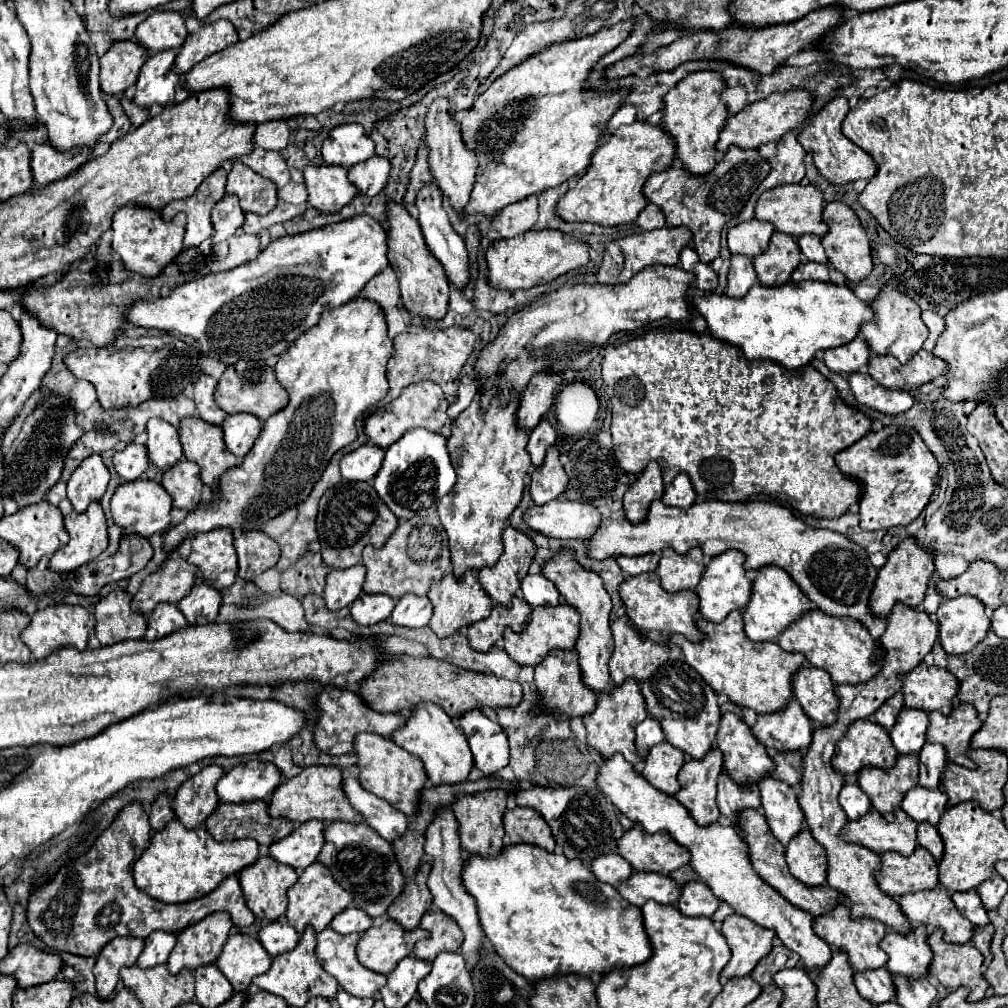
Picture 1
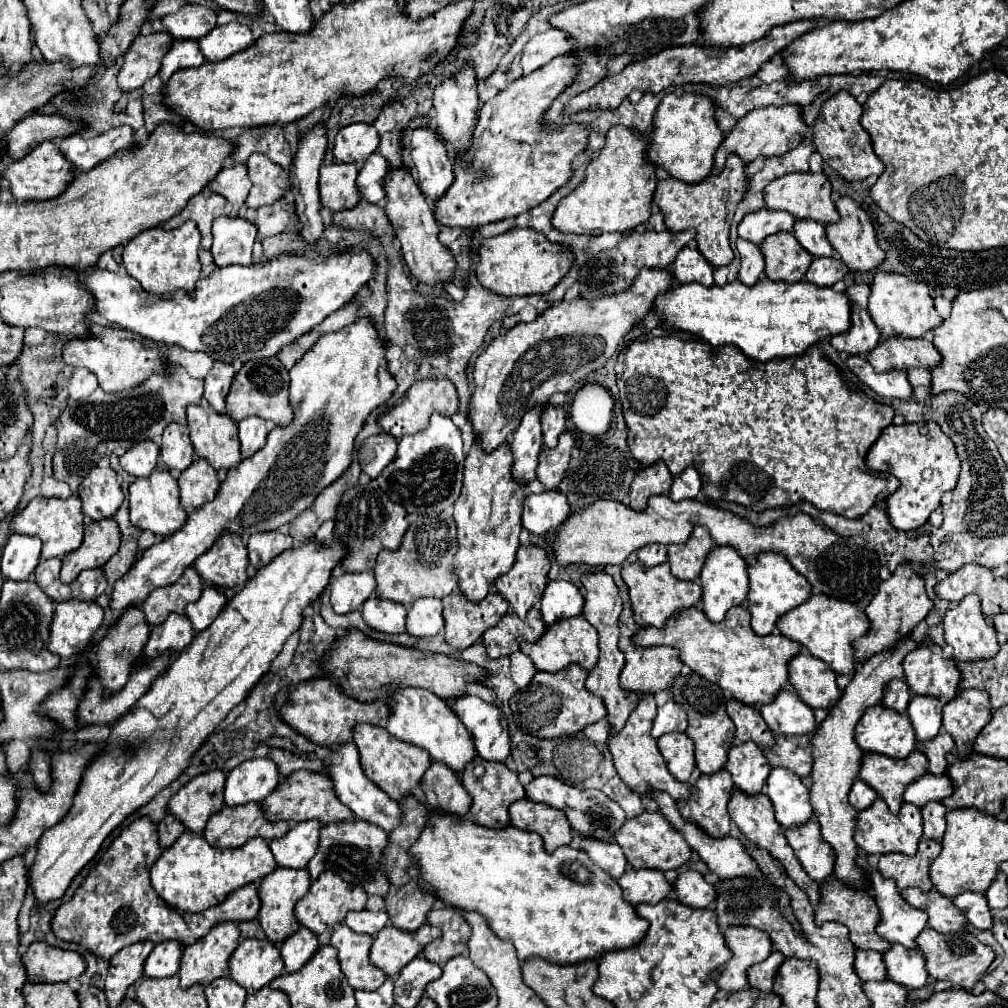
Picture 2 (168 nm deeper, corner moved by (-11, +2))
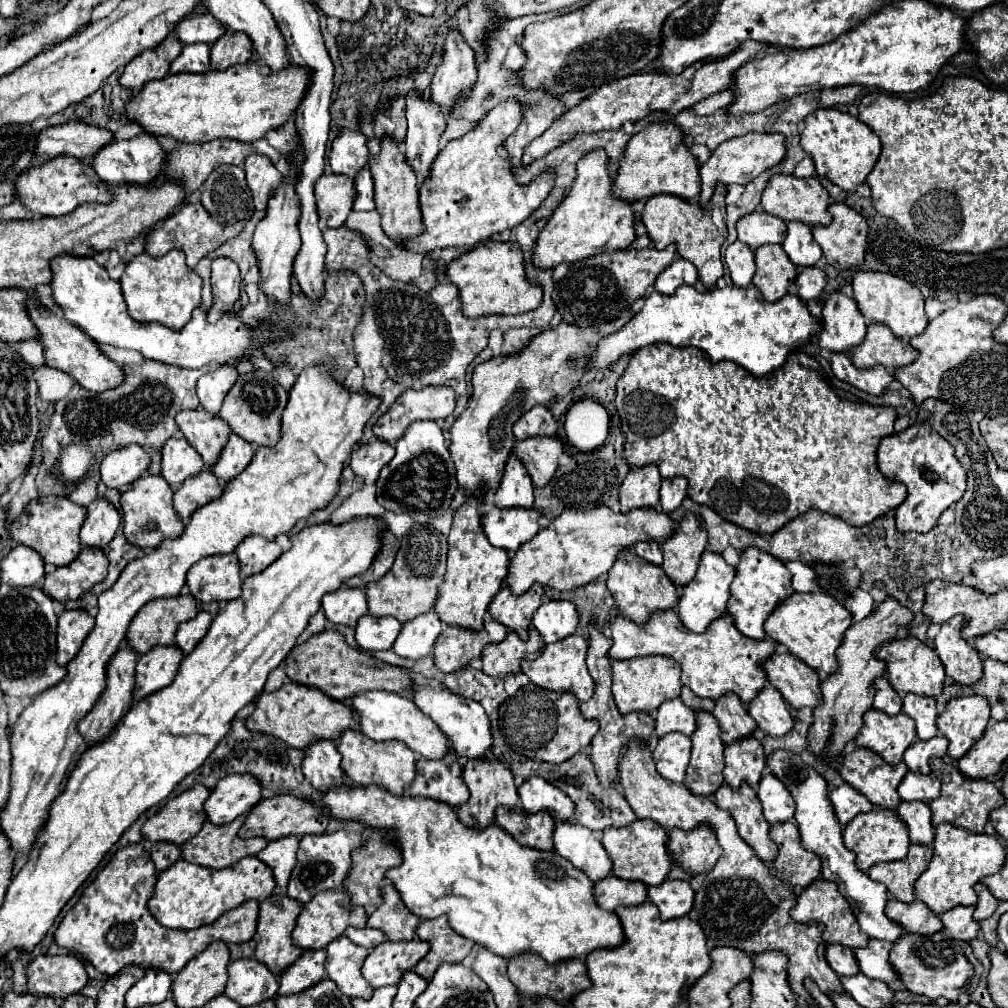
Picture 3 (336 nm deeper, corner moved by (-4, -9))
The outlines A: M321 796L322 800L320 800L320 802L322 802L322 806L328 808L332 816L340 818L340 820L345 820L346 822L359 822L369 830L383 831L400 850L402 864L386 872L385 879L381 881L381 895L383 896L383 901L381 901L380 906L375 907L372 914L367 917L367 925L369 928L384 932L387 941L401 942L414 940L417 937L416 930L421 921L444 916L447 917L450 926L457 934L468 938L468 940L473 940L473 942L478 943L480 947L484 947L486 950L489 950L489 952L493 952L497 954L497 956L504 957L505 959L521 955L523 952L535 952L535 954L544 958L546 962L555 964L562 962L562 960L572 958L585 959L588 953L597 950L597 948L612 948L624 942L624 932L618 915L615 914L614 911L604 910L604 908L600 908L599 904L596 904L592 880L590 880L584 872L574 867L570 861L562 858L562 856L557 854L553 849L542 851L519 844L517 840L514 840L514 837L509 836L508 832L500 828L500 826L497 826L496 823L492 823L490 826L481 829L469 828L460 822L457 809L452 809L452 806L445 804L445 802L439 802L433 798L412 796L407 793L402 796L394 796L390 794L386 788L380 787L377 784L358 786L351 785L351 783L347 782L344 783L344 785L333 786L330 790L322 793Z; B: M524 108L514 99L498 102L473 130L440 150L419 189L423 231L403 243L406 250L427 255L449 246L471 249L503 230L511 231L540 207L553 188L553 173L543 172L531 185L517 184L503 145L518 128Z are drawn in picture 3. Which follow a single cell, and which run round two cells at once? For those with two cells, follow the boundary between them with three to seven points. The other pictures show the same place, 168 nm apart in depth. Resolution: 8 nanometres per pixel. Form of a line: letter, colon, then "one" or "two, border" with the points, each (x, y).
A: two, border (385, 879), (392, 884), (405, 907), (421, 920)
B: one

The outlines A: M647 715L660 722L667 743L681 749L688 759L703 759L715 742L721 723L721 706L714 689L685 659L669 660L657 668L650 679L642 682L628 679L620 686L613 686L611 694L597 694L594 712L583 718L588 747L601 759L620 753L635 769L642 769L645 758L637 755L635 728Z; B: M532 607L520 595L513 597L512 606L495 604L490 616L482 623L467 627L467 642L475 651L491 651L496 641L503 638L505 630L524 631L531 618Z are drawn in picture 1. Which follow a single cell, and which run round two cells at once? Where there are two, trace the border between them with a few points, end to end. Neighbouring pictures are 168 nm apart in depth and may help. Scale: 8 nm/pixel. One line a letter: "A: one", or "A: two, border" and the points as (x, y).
A: two, border (639, 682), (638, 686), (649, 714)
B: one

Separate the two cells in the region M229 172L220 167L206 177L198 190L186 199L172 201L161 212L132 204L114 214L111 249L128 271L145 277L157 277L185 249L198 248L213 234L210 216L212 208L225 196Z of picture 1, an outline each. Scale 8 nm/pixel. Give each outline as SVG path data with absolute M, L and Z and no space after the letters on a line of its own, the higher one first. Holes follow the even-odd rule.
M221 166L202 181L193 195L172 201L160 212L164 221L171 221L177 213L186 214L187 224L183 239L186 249L198 248L212 237L211 211L225 196L228 174Z
M130 204L114 214L111 249L119 255L128 271L145 277L157 277L186 249L183 245L186 224L186 214L183 212L177 213L171 221L164 221L159 211Z

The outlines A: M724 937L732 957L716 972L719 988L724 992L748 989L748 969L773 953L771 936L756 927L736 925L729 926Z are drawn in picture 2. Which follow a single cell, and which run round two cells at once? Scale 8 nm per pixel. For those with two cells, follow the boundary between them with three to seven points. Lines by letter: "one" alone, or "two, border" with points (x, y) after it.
A: one

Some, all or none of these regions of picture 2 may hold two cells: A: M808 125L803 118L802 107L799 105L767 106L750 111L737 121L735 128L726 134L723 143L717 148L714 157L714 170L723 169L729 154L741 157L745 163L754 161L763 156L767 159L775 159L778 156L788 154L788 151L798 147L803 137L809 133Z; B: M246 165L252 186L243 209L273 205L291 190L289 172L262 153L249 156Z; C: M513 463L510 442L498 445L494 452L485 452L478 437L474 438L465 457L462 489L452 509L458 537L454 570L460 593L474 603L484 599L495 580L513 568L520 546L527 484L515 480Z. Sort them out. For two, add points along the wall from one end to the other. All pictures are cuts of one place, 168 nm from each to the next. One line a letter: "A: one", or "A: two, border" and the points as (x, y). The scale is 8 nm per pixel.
A: one
B: one
C: one

